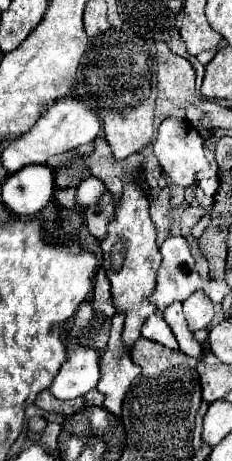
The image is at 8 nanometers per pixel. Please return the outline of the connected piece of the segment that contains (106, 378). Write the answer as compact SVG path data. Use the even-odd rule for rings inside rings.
M114 315L110 339L100 359L102 377L96 387L104 395L102 407L114 413L116 417L122 413L122 401L126 391L130 389L134 377L140 373L140 367L130 359L130 353L122 347L120 339L122 325L124 325L124 315Z

